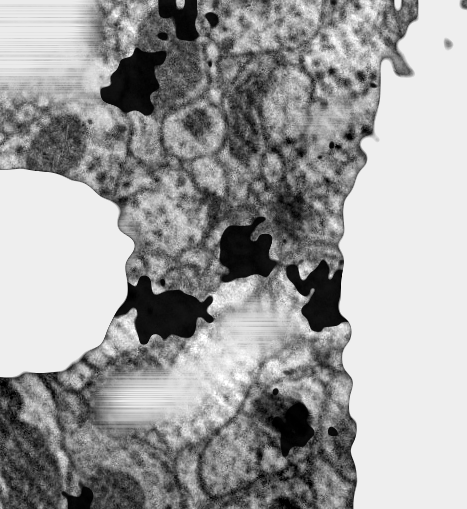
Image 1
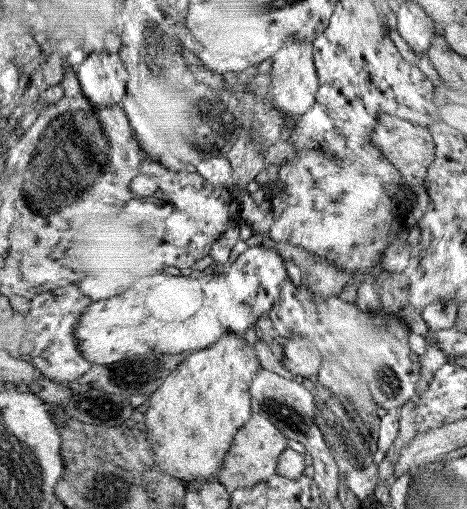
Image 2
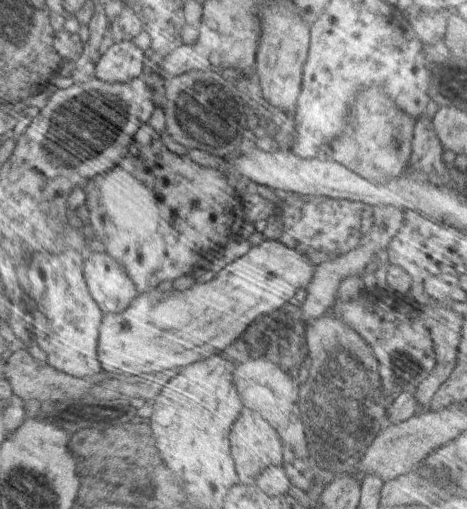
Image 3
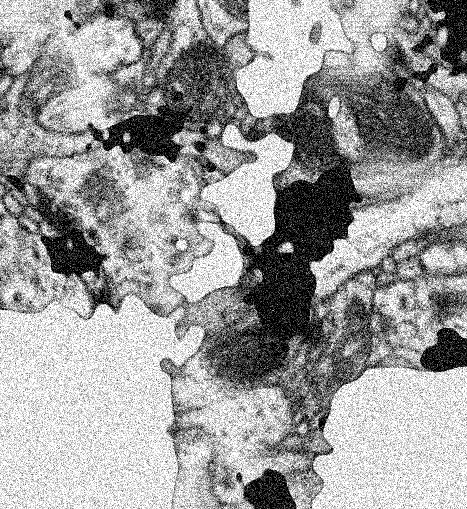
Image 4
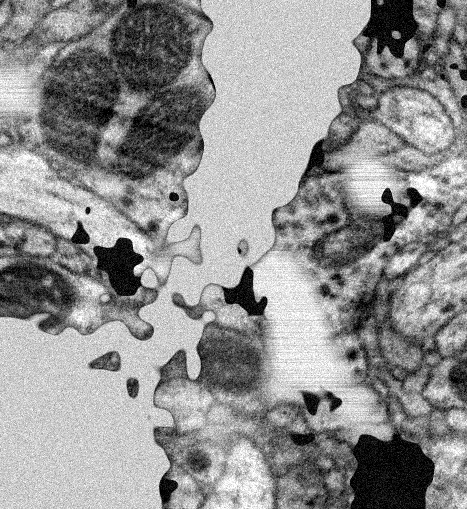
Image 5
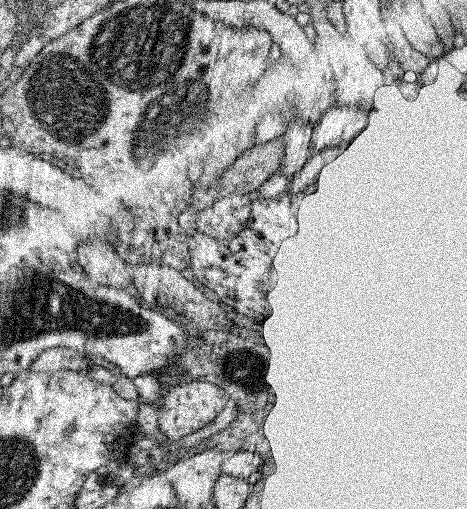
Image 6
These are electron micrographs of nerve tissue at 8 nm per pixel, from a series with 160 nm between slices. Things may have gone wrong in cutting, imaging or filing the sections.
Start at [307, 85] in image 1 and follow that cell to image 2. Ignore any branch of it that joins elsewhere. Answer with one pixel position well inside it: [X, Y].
[295, 82]

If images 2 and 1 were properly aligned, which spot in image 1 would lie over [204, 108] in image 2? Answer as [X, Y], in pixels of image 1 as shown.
[201, 100]

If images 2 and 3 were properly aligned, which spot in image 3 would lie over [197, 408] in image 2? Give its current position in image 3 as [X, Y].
[196, 403]

